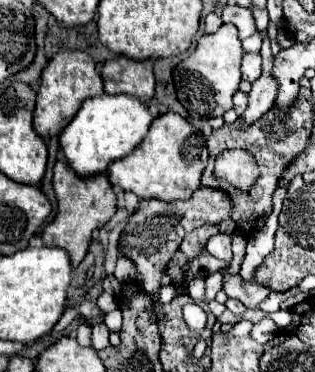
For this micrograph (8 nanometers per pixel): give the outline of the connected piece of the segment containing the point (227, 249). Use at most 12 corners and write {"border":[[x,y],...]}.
{"border":[[218,232],[206,248],[212,256],[230,262],[230,234]]}

